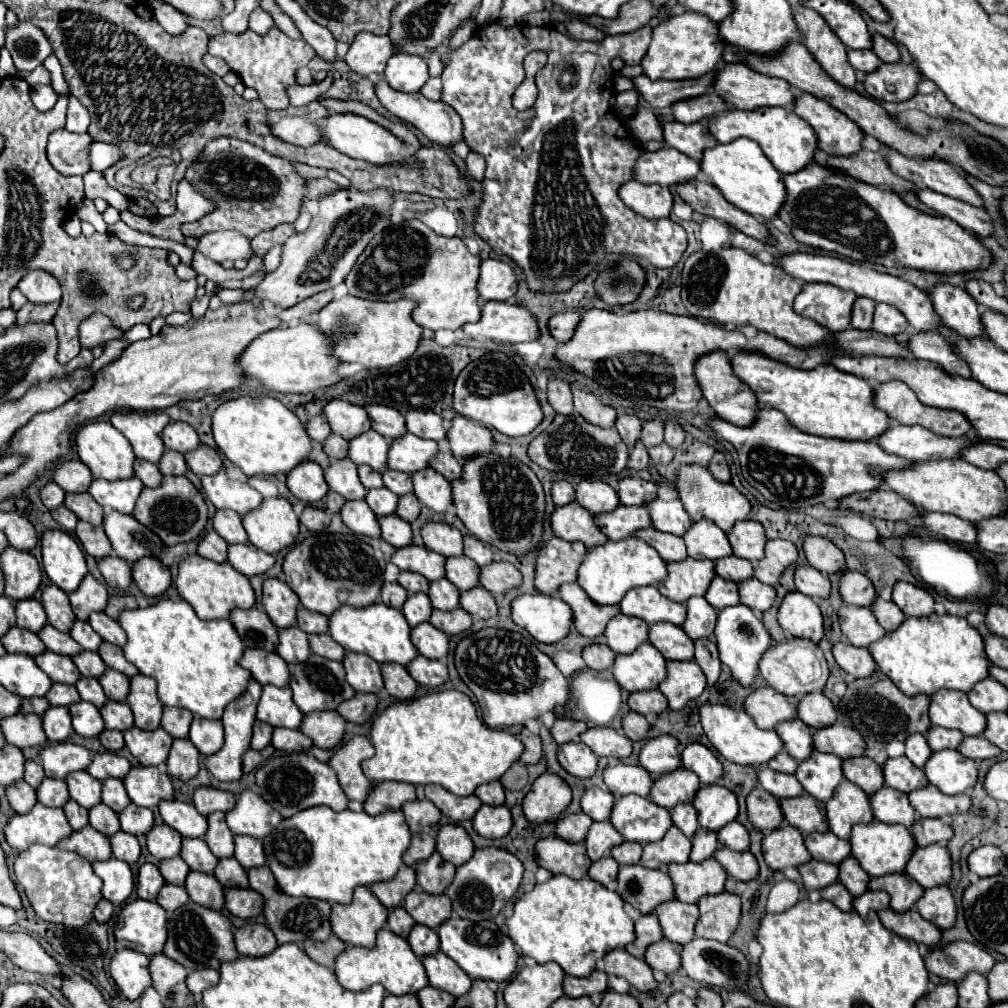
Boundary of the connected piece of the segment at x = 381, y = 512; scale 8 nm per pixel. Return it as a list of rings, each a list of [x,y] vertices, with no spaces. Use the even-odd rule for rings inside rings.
[[[382,487],[382,489],[370,489],[368,495],[366,495],[366,503],[370,505],[370,509],[378,517],[386,517],[386,515],[394,515],[396,513],[398,495],[394,495],[386,487]]]

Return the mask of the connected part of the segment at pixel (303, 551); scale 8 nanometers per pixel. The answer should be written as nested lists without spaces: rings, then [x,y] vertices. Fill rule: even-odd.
[[[322,531],[316,533],[302,543],[294,545],[286,557],[286,575],[288,575],[288,585],[290,589],[300,597],[300,603],[316,613],[330,615],[342,605],[350,607],[370,607],[378,601],[382,585],[384,585],[384,557],[380,551],[374,551],[366,541],[362,541],[358,535],[340,535],[340,533],[330,533]]]

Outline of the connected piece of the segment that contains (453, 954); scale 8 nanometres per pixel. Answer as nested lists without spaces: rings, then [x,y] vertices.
[[[450,917],[450,921],[438,927],[438,937],[440,937],[440,951],[444,951],[450,959],[454,959],[470,975],[470,979],[502,983],[516,973],[518,951],[514,947],[514,941],[510,941],[510,937],[502,933],[494,921],[474,923],[460,917]]]

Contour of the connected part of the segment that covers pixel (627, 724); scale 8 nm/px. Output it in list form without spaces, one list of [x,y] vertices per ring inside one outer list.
[[[630,711],[630,713],[624,717],[622,727],[624,727],[624,733],[626,733],[632,741],[642,741],[642,739],[648,735],[648,731],[650,731],[652,725],[648,723],[648,719],[646,719],[644,715]]]

